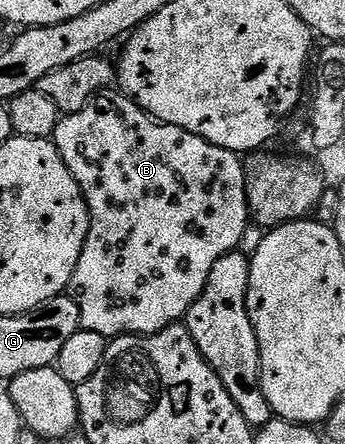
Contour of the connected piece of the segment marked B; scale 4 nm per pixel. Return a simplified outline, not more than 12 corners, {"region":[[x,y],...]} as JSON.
{"region":[[115,89],[53,142],[110,341],[180,322],[249,212],[244,160]]}

